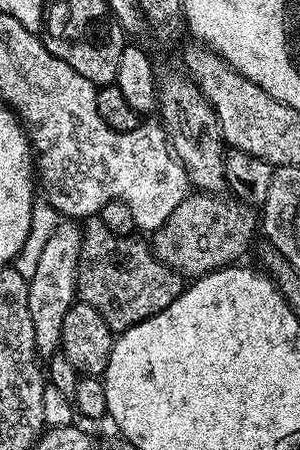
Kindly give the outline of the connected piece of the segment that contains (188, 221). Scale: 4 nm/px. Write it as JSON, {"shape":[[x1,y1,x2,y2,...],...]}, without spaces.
{"shape":[[190,192,161,229,153,231,152,249,179,274,201,276,237,263,259,230,260,214,251,203,222,192]]}

